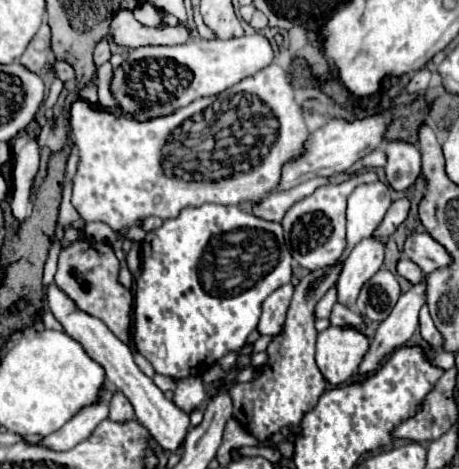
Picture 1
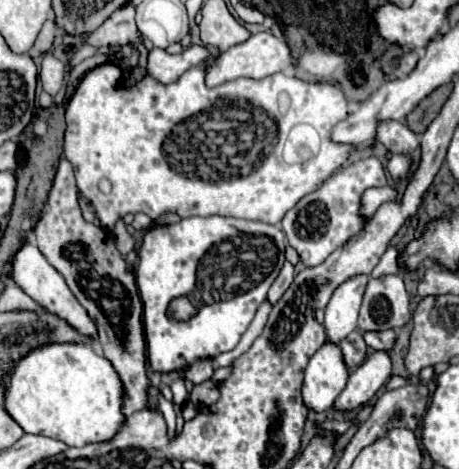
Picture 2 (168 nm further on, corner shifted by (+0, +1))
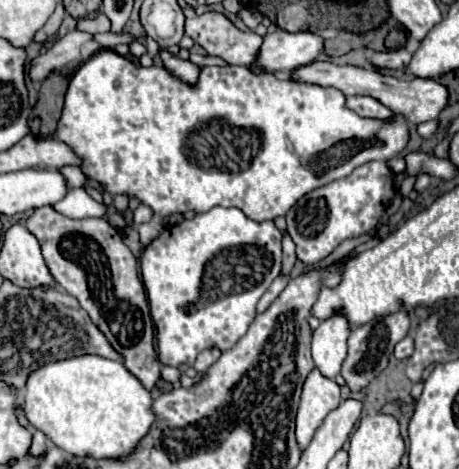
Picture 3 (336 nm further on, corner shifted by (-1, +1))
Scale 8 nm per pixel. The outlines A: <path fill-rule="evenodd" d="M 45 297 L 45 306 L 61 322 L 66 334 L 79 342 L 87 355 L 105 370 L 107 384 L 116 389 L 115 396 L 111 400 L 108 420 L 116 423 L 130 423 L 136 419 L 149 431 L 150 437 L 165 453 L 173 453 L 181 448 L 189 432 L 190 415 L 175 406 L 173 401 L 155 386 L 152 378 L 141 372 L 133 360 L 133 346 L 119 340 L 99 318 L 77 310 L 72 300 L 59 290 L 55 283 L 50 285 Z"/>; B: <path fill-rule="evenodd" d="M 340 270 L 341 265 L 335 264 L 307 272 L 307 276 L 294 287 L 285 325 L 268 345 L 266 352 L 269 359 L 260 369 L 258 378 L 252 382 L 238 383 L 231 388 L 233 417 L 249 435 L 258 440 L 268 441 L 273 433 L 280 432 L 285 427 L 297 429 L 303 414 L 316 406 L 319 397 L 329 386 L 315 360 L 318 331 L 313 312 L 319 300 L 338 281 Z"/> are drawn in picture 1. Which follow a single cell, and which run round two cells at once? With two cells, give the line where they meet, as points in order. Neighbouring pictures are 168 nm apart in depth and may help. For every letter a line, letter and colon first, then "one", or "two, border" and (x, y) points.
A: two, border (116, 391), (119, 391), (128, 400), (136, 418)
B: one

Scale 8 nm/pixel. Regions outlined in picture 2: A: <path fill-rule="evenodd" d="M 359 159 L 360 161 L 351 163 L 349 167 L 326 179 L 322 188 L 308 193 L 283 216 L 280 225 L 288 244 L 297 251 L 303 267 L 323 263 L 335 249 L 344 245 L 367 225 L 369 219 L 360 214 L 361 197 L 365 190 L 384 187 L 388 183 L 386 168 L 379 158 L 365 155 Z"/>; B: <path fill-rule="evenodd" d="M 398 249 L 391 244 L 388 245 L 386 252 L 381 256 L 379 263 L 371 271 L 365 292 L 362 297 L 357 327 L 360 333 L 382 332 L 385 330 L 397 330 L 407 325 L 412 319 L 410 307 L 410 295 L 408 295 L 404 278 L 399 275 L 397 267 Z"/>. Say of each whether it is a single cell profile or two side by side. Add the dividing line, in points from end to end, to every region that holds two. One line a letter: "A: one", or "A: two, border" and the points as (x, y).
A: one
B: two, border (397, 276), (387, 273), (376, 278), (369, 277)

